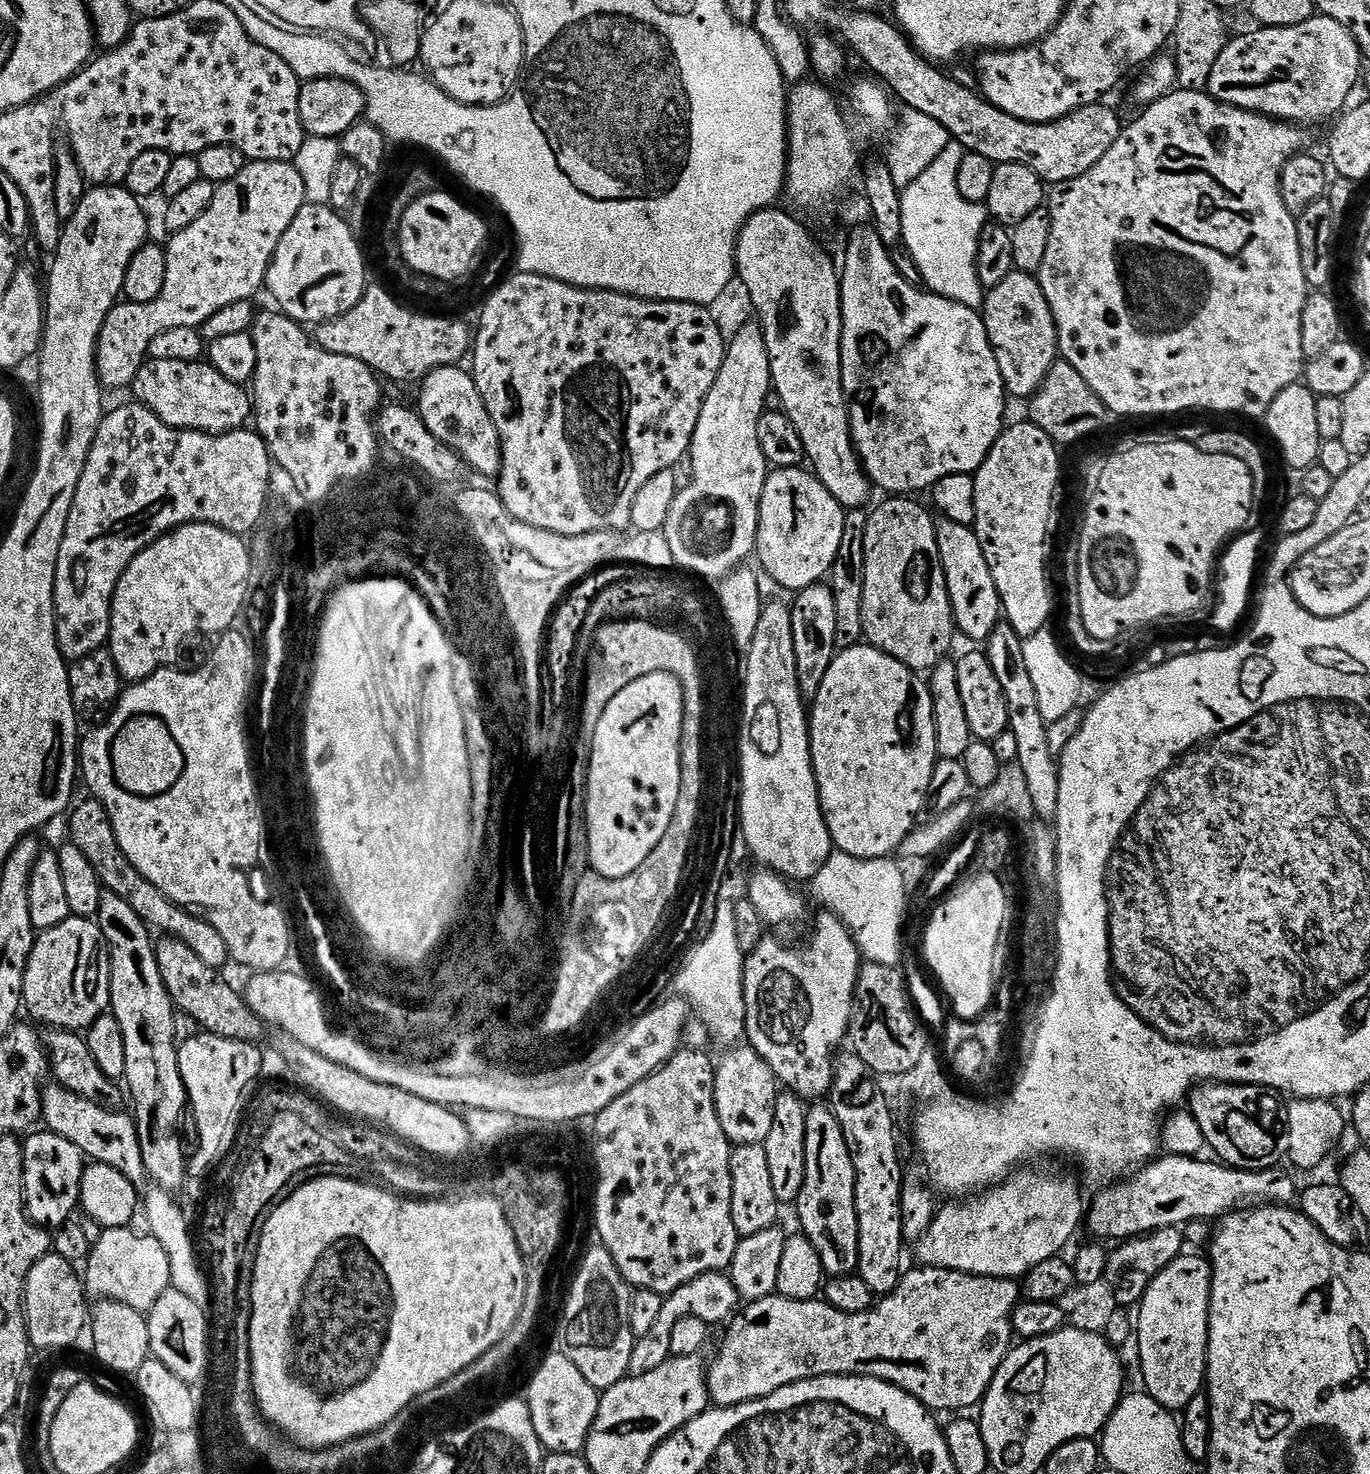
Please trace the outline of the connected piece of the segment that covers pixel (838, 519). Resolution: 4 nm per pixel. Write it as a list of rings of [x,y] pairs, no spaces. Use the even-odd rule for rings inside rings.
[[[803,467],[773,469],[764,481],[764,493],[760,499],[760,525],[756,535],[755,555],[765,573],[773,575],[790,591],[799,594],[805,588],[821,583],[831,573],[840,557],[842,534],[846,523],[846,509],[839,504],[816,479],[814,472]]]

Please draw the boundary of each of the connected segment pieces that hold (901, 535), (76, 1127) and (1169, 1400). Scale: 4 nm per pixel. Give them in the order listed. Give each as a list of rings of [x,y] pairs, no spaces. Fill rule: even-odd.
[[[900,512],[881,528],[868,528],[864,533],[864,589],[862,590],[862,626],[864,640],[887,656],[901,660],[913,670],[931,670],[945,655],[948,631],[953,631],[952,607],[946,586],[944,563],[940,560],[940,540],[928,516]]]
[[[57,1082],[50,1083],[42,1098],[42,1120],[47,1131],[56,1132],[74,1142],[93,1161],[114,1166],[124,1172],[126,1178],[137,1186],[149,1179],[147,1168],[142,1158],[142,1146],[139,1145],[136,1123],[127,1111],[107,1112],[107,1107],[92,1100],[84,1100],[67,1087]]]
[[[1181,1254],[1163,1268],[1139,1297],[1136,1344],[1140,1347],[1143,1391],[1171,1410],[1184,1408],[1206,1388],[1208,1375],[1208,1311],[1212,1293],[1212,1266],[1200,1256]]]

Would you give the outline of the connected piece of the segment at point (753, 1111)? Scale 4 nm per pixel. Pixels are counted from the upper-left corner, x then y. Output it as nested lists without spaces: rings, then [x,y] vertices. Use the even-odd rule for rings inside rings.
[[[751,1046],[731,1049],[729,1056],[724,1056],[714,1068],[711,1086],[712,1107],[722,1130],[728,1135],[733,1145],[763,1144],[766,1134],[770,1134],[772,1111],[778,1095],[778,1077],[772,1071],[772,1065]]]

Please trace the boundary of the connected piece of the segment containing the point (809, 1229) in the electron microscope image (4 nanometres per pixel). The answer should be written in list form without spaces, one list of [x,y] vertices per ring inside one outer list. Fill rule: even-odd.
[[[816,1102],[813,1108],[807,1109],[804,1117],[806,1126],[806,1162],[804,1163],[804,1184],[800,1188],[800,1195],[794,1201],[796,1212],[800,1215],[803,1235],[814,1246],[820,1255],[820,1261],[825,1273],[829,1277],[839,1278],[857,1271],[857,1265],[862,1259],[861,1237],[858,1235],[858,1215],[856,1216],[856,1182],[855,1170],[852,1165],[852,1155],[848,1151],[848,1143],[840,1129],[842,1120],[838,1118],[826,1105]]]

